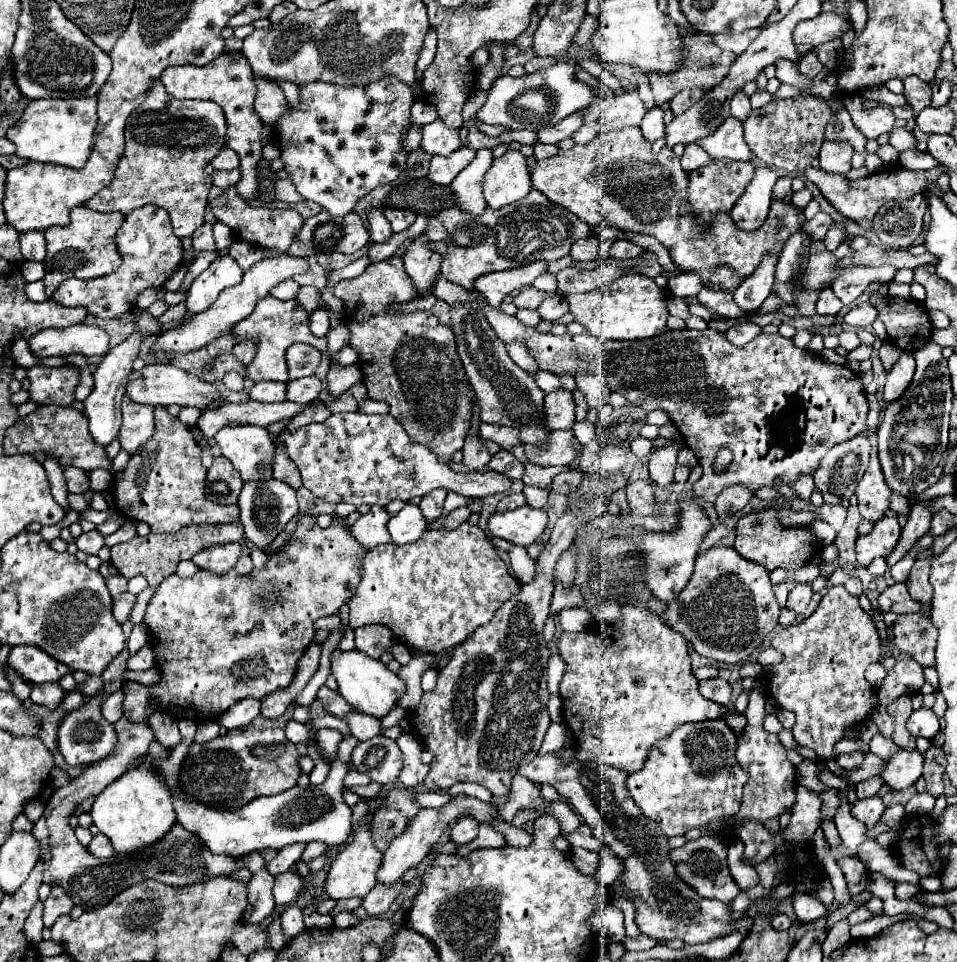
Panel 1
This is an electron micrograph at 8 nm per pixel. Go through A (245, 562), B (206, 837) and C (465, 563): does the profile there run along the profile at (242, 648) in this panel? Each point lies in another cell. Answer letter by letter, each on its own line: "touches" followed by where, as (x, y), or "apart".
A: touches (242, 574)
B: touches (184, 718)
C: touches (360, 576)

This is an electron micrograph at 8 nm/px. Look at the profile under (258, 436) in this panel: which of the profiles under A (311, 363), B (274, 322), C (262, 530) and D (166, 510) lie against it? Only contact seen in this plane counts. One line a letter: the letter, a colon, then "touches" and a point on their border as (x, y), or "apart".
A: apart
B: apart
C: touches (259, 480)
D: apart

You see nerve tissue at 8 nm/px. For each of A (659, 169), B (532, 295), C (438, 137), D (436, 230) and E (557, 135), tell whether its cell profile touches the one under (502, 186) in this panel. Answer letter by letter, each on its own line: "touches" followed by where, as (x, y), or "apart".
A: touches (531, 180)
B: apart
C: apart
D: apart
E: apart

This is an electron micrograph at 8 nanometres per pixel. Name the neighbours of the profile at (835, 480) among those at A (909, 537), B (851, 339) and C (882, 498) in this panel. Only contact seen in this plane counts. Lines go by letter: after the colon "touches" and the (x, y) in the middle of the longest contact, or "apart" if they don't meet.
A: apart
B: apart
C: touches (869, 459)

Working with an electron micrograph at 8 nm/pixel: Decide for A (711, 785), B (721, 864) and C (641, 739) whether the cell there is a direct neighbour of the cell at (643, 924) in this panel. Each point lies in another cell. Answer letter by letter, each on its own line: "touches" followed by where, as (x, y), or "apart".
A: touches (641, 810)
B: touches (697, 891)
C: touches (605, 764)

